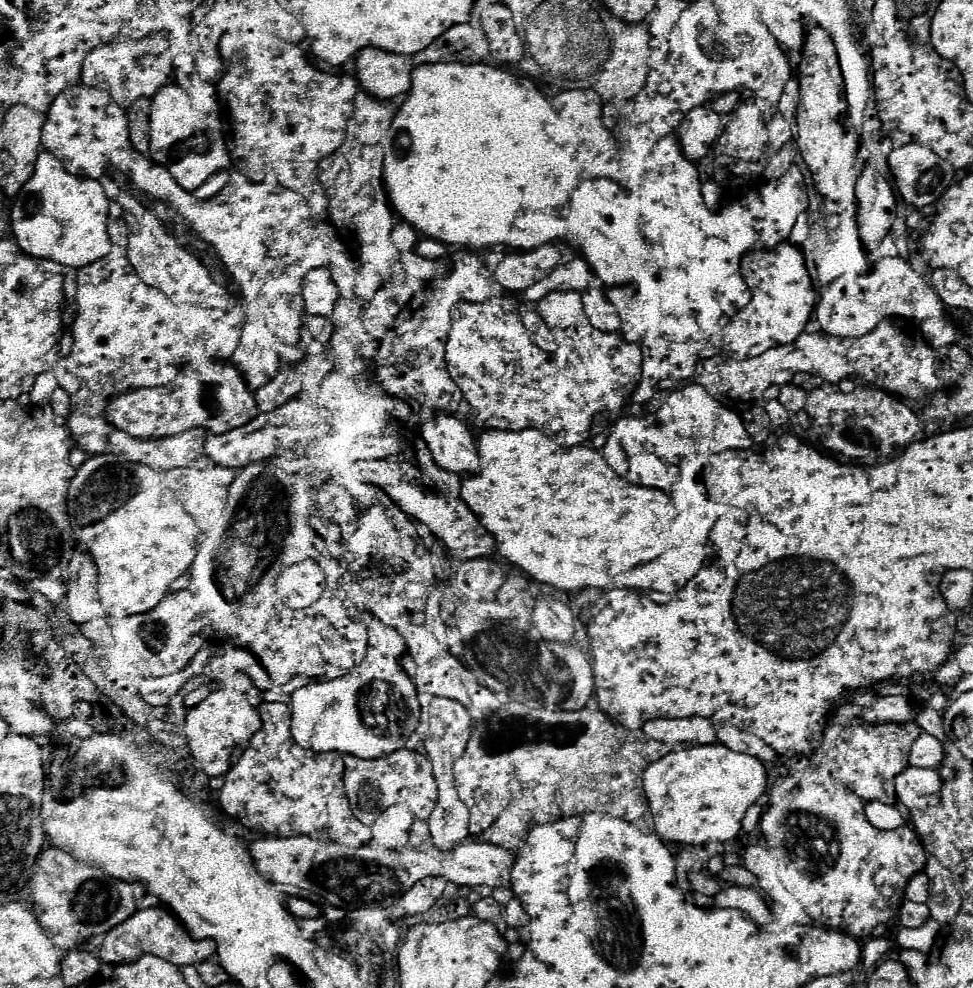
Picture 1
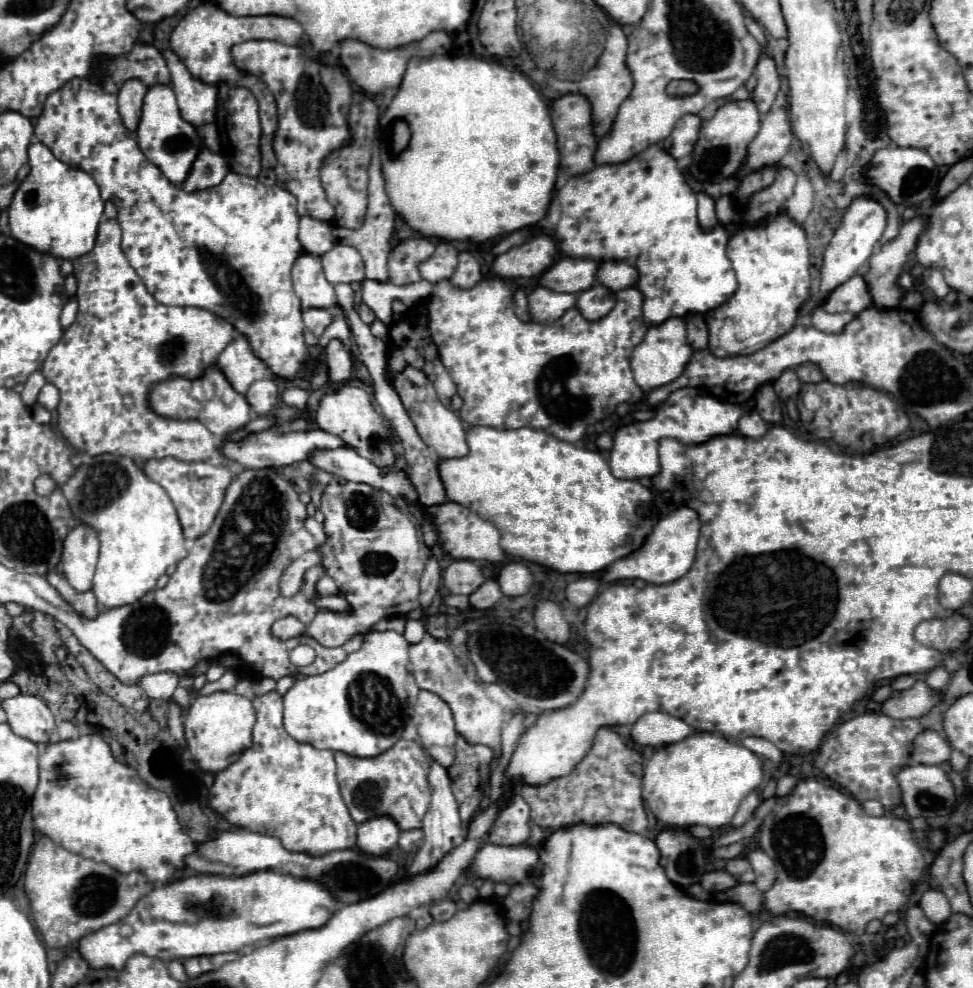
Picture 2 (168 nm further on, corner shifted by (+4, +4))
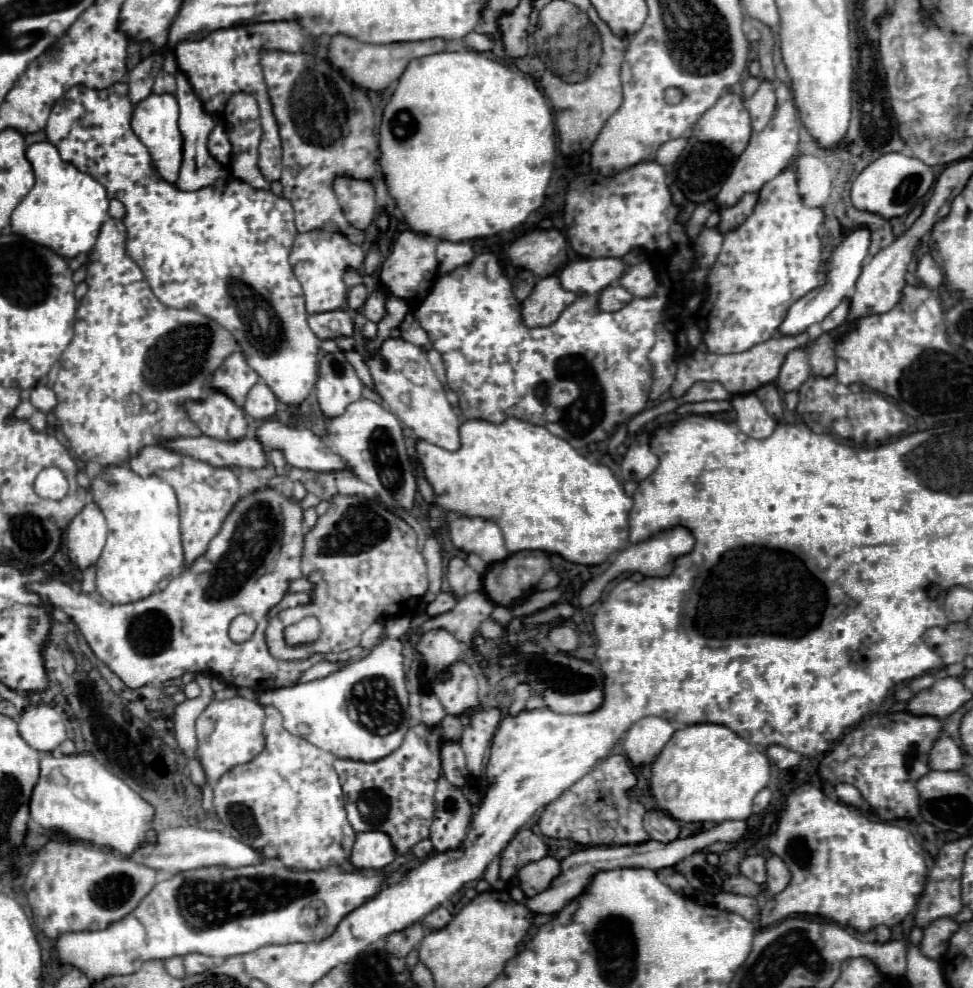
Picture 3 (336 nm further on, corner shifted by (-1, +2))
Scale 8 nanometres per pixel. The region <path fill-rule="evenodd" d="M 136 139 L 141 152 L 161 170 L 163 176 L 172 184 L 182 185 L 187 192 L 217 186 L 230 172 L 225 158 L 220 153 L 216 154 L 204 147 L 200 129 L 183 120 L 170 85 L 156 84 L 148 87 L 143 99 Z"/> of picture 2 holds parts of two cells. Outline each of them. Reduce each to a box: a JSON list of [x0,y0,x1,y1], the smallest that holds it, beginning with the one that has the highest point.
[[136,84,204,185],[182,147,229,192]]

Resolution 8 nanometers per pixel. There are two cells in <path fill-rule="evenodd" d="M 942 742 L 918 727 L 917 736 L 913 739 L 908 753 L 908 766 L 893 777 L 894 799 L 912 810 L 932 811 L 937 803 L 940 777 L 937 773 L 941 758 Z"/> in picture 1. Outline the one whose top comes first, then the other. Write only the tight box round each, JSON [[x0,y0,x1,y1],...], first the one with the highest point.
[[908,727,942,767],[893,765,940,811]]

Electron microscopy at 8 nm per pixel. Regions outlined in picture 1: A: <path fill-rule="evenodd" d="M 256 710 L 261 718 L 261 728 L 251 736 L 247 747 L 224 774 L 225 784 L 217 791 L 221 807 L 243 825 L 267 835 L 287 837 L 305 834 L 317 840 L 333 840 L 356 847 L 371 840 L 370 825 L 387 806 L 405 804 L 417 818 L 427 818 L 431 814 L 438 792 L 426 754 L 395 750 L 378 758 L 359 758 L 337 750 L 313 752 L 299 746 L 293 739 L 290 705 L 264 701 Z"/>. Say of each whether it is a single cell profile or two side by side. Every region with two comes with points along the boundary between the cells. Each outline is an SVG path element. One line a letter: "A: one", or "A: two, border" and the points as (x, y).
A: two, border (342, 753), (342, 782), (350, 811), (362, 823), (369, 825)

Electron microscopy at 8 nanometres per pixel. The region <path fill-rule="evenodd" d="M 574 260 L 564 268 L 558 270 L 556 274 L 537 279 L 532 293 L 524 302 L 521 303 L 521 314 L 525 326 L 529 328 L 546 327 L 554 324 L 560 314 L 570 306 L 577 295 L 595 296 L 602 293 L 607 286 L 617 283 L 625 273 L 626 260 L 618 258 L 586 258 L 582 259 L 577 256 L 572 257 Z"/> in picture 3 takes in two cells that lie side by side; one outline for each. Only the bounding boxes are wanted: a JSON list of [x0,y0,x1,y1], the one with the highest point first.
[[558,256,626,296],[521,273,577,328]]

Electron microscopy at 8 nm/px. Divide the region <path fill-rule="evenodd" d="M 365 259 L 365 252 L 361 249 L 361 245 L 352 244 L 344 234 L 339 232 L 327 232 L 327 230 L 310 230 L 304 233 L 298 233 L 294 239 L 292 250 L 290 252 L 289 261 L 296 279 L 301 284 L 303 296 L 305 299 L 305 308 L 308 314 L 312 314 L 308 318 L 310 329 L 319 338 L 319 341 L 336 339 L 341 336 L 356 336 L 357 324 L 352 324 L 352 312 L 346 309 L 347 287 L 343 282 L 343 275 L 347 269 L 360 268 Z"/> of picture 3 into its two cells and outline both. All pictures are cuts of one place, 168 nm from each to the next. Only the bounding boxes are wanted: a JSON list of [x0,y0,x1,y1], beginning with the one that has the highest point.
[[289,230,365,314],[307,308,357,341]]

